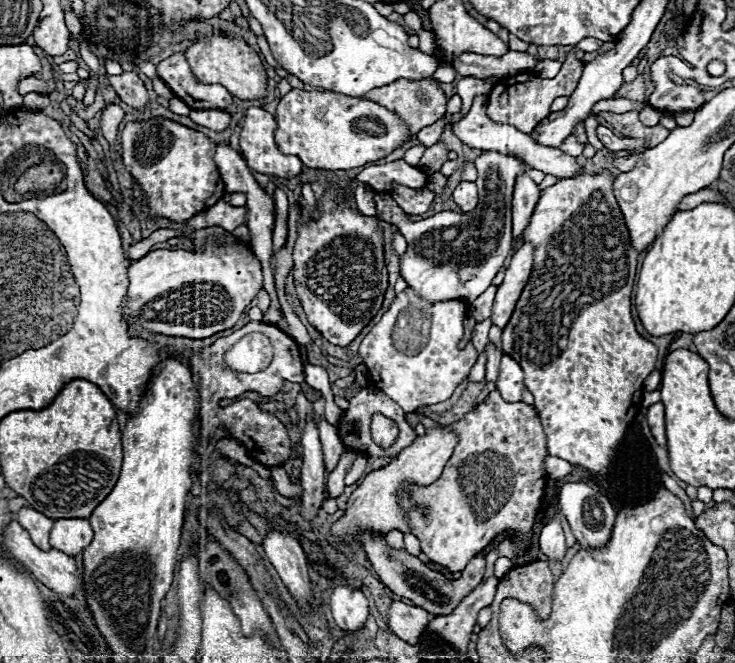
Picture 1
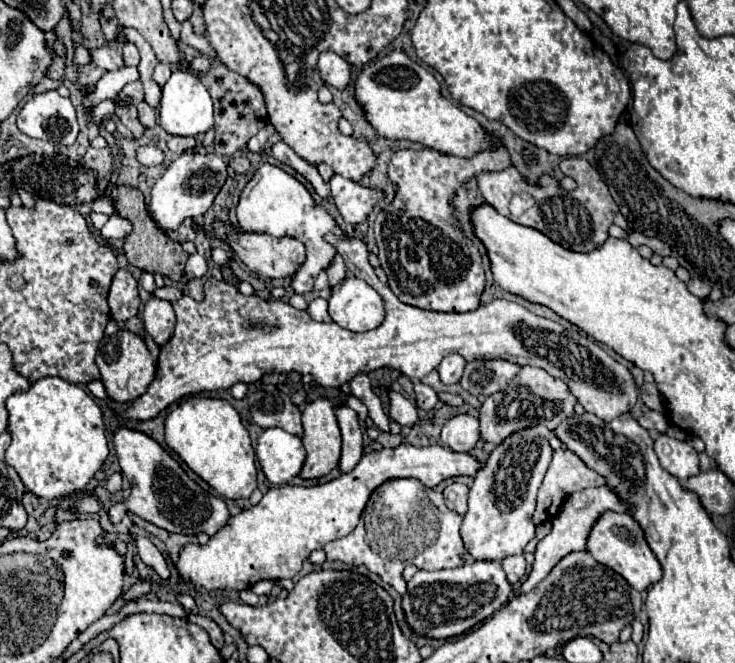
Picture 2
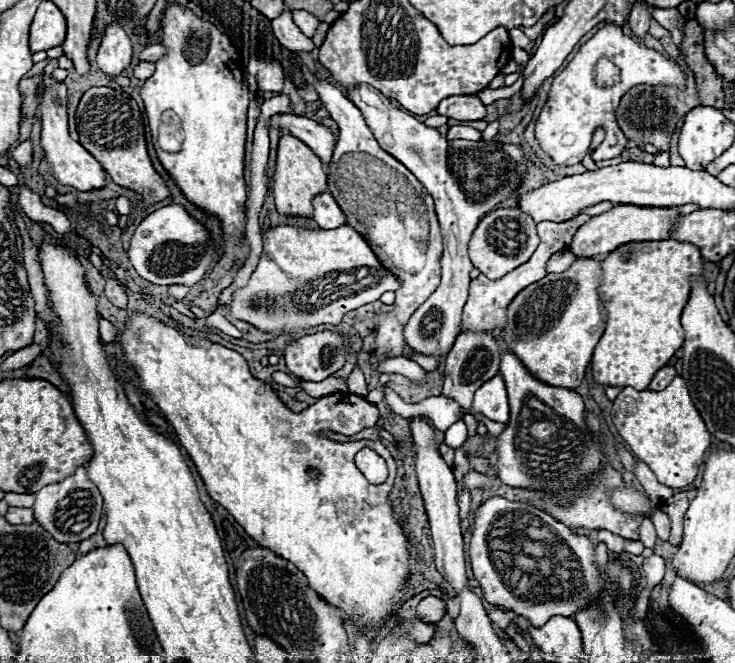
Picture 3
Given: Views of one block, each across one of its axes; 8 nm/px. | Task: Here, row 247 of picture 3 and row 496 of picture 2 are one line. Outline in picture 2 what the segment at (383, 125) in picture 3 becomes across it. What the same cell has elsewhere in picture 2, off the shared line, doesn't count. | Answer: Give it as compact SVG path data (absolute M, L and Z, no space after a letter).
M450 482L444 488L444 502L450 510L458 512L460 516L466 514L466 498L468 498L468 486L460 482Z

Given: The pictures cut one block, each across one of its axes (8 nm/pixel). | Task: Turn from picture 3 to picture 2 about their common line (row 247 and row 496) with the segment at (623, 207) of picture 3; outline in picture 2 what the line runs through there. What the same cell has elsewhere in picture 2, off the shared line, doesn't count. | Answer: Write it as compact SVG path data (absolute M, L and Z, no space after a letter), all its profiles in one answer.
M598 486L598 488L586 488L586 490L580 490L580 492L574 492L572 496L568 496L568 500L564 500L564 504L560 506L560 512L556 514L556 518L552 520L554 522L554 528L552 532L536 546L536 560L534 560L534 566L532 566L532 572L528 574L528 578L524 580L522 584L522 592L530 592L532 588L536 588L536 584L540 580L544 580L544 576L548 576L548 572L570 552L578 552L578 550L584 550L586 548L586 542L588 542L588 536L590 536L590 530L592 526L598 522L598 518L608 512L608 510L614 510L614 512L630 512L632 506L622 502L618 498L618 494L608 486Z

